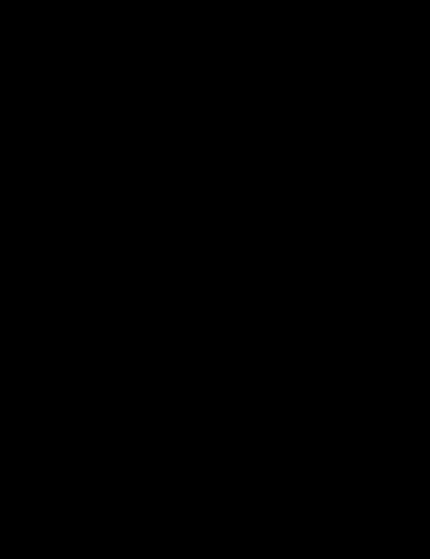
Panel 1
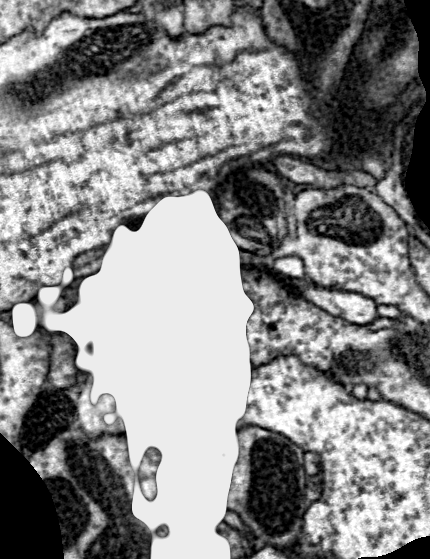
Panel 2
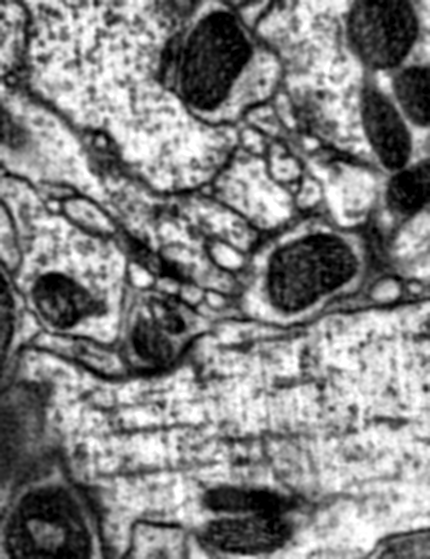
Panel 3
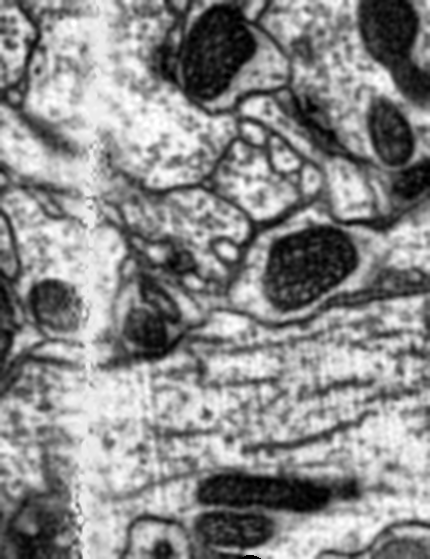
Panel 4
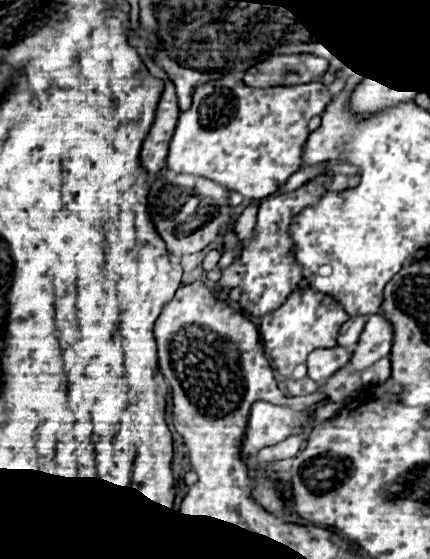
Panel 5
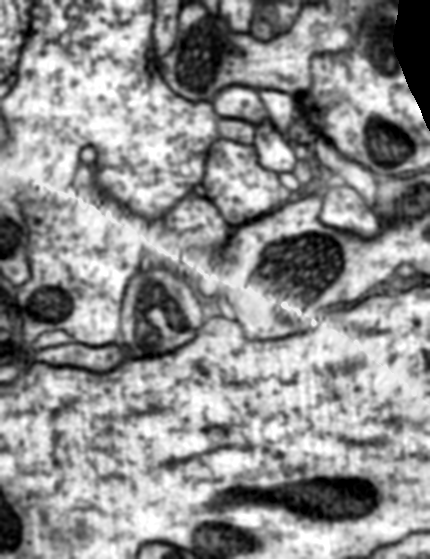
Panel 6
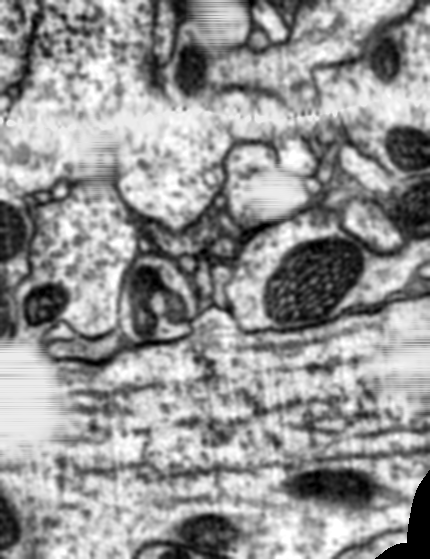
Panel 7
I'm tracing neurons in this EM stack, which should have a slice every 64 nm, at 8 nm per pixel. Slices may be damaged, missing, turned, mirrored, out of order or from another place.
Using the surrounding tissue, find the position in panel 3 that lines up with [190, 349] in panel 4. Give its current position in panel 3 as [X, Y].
[190, 356]

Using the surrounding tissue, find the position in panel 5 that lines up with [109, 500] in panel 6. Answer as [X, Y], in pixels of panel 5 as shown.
[16, 139]

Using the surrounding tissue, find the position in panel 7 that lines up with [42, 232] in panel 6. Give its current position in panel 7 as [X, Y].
[43, 225]

